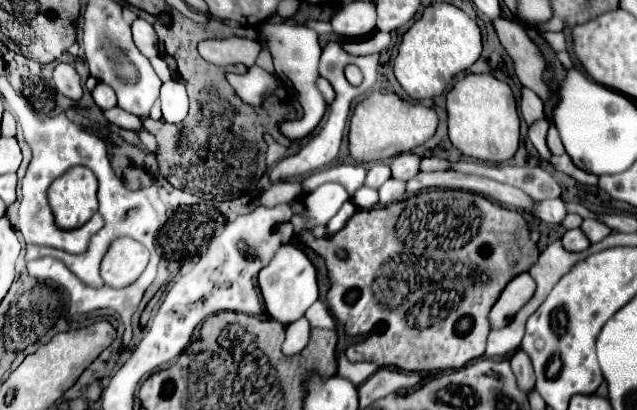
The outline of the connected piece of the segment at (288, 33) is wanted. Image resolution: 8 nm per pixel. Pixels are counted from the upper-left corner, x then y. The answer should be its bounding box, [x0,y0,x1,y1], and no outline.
[258,22,326,140]

